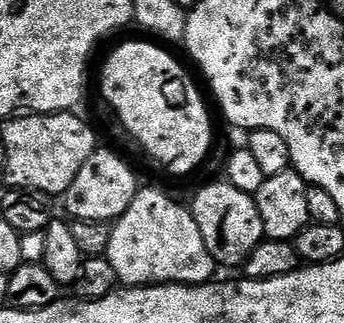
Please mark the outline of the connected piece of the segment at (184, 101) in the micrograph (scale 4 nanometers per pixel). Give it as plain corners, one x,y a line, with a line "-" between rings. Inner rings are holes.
126,41
106,57
102,65
102,97
118,112
122,125
159,161
174,173
190,173
206,161
214,133
210,130
210,113
200,90
194,86
186,69
166,49
150,41

